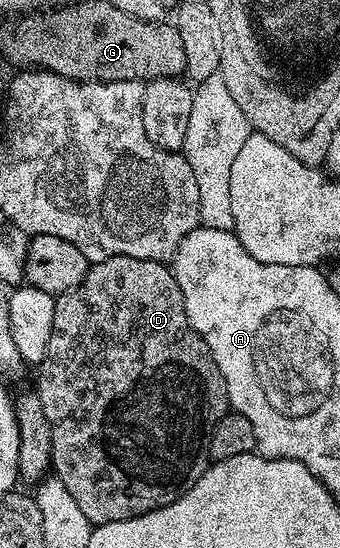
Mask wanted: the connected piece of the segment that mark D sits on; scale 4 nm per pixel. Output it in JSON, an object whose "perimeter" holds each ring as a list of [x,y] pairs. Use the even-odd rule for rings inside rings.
{"perimeter":[[[112,257],[92,262],[83,283],[56,298],[55,323],[51,327],[47,355],[43,355],[36,373],[35,391],[39,395],[39,403],[43,403],[43,415],[47,415],[47,423],[51,427],[52,472],[61,480],[63,487],[67,487],[67,492],[74,497],[75,503],[79,503],[83,515],[87,515],[90,525],[94,527],[147,515],[159,507],[175,503],[175,499],[191,491],[191,487],[199,483],[199,479],[211,464],[211,431],[215,431],[215,423],[219,423],[219,419],[223,419],[225,414],[230,412],[223,375],[219,375],[219,367],[215,367],[215,359],[207,343],[203,343],[195,327],[191,327],[183,303],[183,291],[179,291],[179,283],[173,278],[172,268],[163,261]]]}

